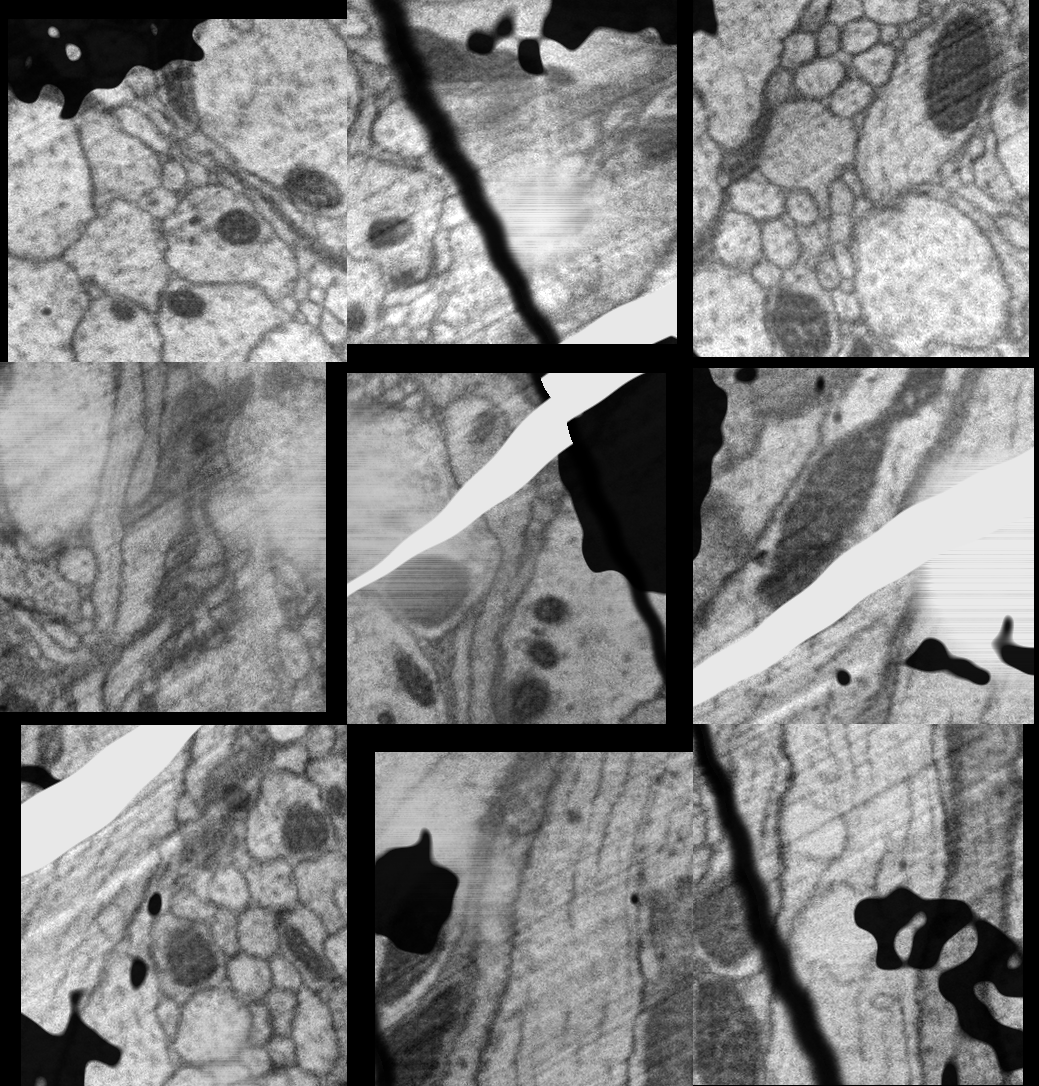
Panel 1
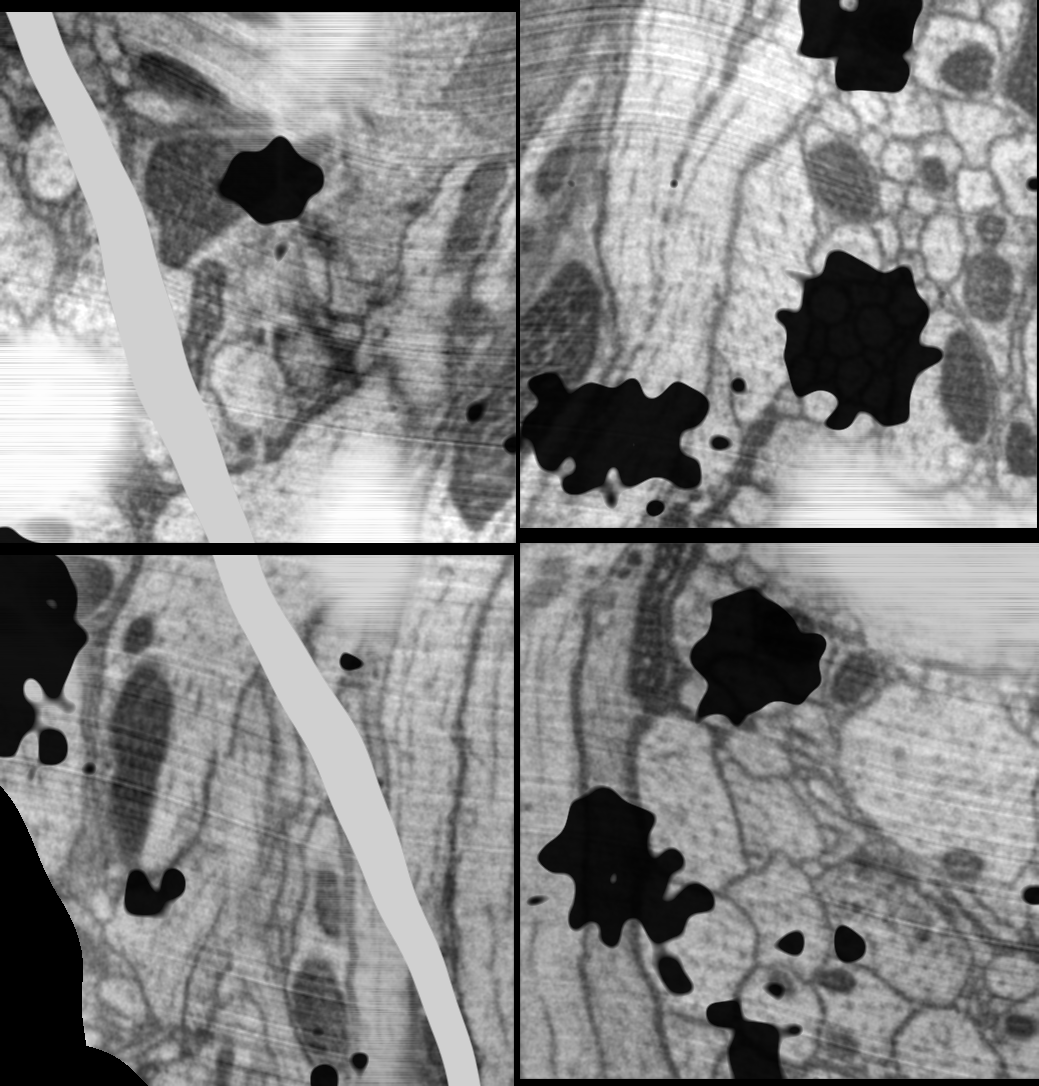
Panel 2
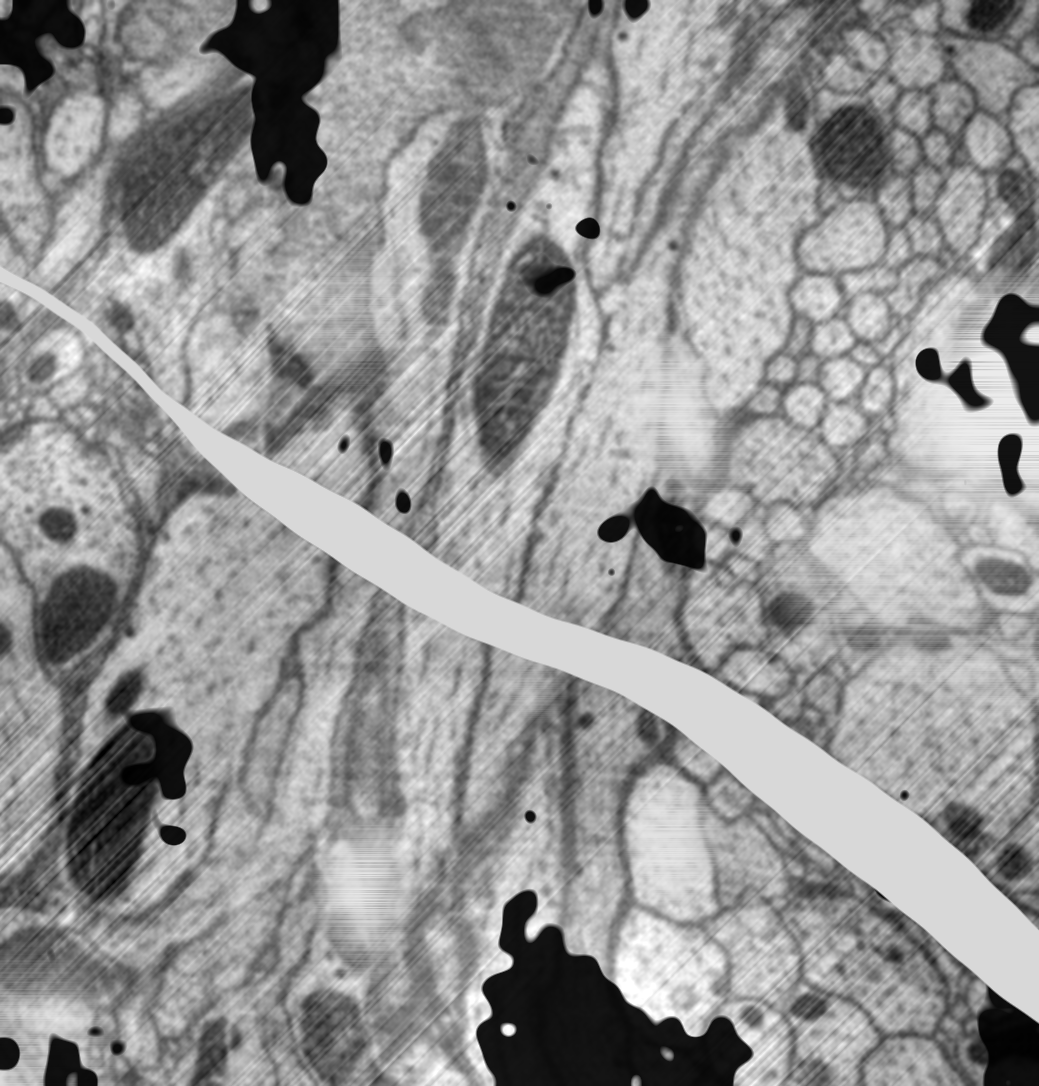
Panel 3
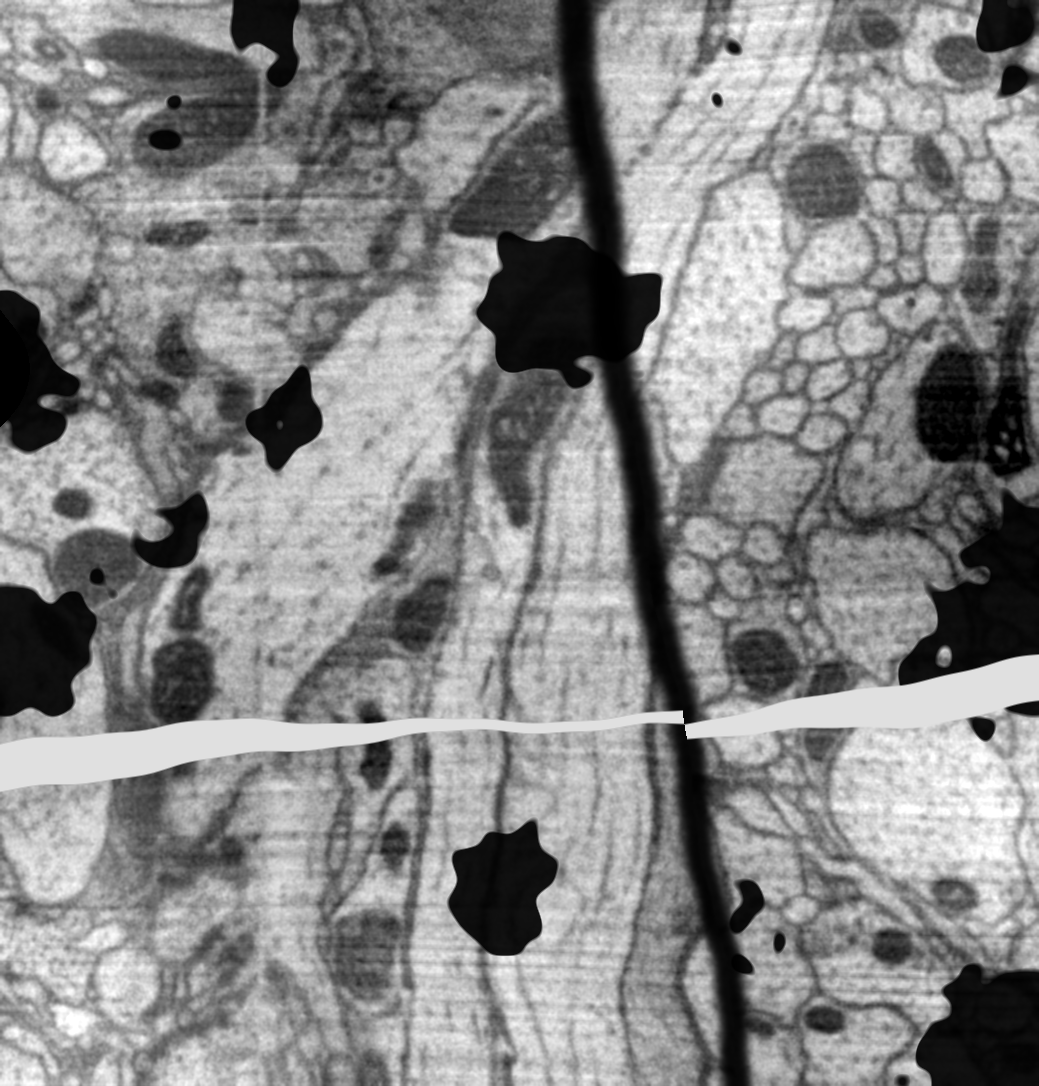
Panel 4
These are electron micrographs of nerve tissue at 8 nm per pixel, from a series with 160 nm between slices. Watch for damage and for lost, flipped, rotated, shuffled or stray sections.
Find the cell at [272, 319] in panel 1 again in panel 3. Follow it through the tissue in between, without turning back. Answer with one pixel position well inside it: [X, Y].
[834, 1034]

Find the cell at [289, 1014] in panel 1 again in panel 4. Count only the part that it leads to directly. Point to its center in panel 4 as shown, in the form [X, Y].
[914, 224]

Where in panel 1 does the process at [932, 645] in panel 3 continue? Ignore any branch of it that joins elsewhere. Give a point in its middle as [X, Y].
[289, 100]

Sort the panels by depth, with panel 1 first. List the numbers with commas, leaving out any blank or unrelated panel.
1, 4, 2, 3

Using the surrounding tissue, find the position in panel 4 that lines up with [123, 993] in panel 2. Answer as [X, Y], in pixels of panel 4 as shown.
[124, 981]

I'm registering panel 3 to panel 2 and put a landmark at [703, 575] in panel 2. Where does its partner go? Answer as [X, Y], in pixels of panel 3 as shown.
[716, 580]

